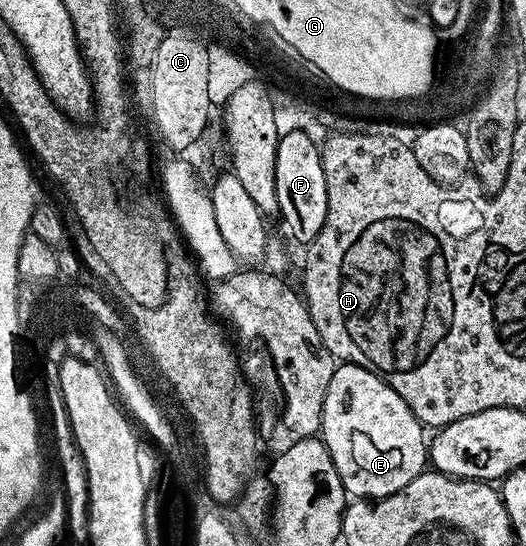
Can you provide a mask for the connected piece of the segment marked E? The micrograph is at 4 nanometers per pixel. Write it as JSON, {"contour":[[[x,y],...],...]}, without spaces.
{"contour":[[[336,365],[333,380],[329,380],[329,392],[325,392],[321,437],[333,456],[333,464],[337,464],[341,484],[352,499],[387,498],[393,492],[405,488],[409,480],[424,473],[429,462],[429,446],[425,438],[423,442],[423,433],[424,427],[413,416],[405,400],[401,400],[401,396],[397,396],[397,392],[393,392],[386,382],[360,366]]]}

